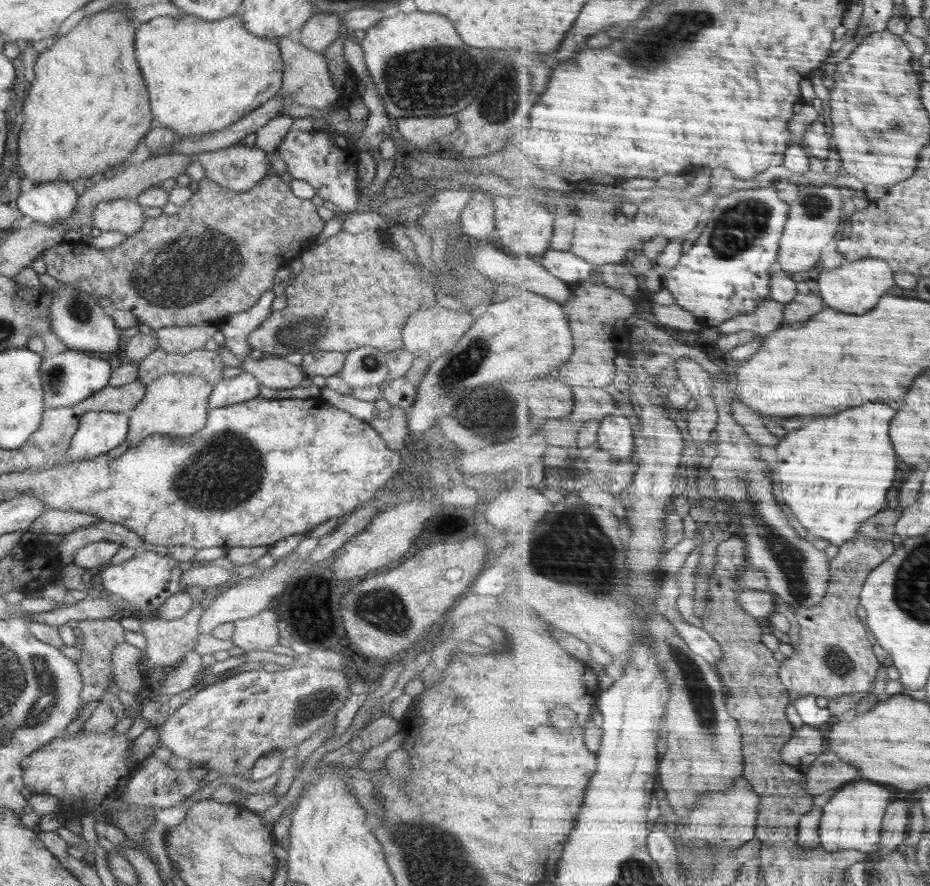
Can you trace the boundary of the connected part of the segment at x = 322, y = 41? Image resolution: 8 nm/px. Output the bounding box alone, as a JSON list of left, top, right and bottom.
[297,11,341,55]

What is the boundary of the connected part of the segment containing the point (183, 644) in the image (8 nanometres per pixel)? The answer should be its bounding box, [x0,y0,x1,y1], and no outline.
[141,603,204,675]

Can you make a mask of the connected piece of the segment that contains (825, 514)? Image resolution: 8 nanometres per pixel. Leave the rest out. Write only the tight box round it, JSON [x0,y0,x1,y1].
[776,404,898,546]

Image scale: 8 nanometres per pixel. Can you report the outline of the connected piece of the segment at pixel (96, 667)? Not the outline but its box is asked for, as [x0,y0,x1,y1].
[76,618,124,704]

